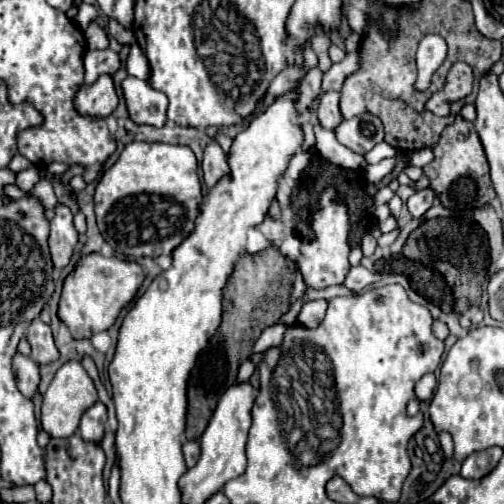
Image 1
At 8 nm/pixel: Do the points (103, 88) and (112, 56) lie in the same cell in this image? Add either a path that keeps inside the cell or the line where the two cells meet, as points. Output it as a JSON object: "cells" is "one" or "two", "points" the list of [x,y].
{"cells":"two","points":[[84,82],[88,85],[91,85],[92,83],[94,83],[96,79],[98,79],[99,76],[102,76],[103,74],[108,74],[112,76]]}

